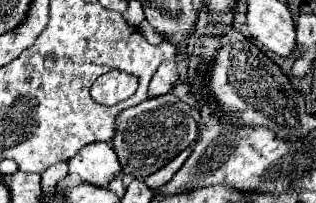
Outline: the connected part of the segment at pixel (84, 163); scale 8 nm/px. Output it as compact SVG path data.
M106 142L87 145L87 149L68 161L68 167L69 174L78 175L84 182L93 183L97 187L107 187L111 179L121 175L117 153Z

